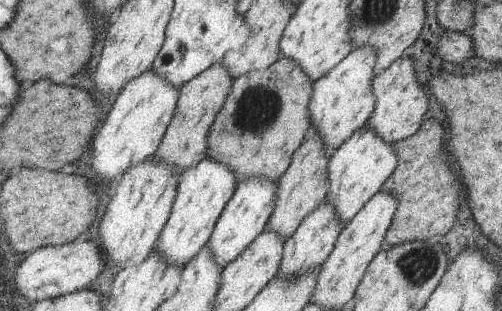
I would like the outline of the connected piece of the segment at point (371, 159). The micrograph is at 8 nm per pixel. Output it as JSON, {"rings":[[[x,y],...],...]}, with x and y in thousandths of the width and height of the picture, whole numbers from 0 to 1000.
{"rings":[[[735,405],[713,415],[687,463],[663,489],[651,640],[661,659],[669,659],[669,678],[685,717],[705,704],[725,672],[729,653],[759,614],[769,582],[783,566],[793,527],[787,466],[765,453]]]}

